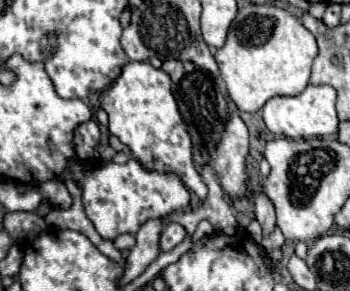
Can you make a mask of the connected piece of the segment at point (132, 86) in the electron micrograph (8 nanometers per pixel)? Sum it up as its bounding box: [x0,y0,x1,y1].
[99,62,207,200]

